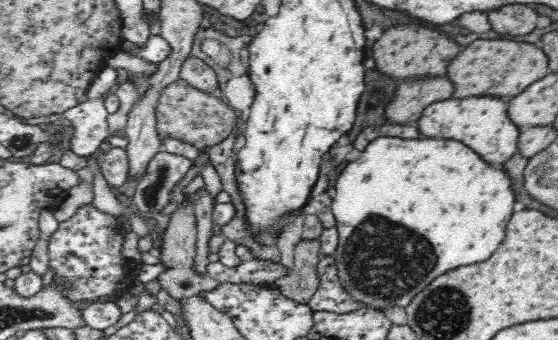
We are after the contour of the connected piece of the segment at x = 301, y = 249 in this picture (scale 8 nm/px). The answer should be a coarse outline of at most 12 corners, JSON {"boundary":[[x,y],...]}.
{"boundary":[[302,240],[294,264],[273,286],[300,304],[319,287],[318,240]]}

